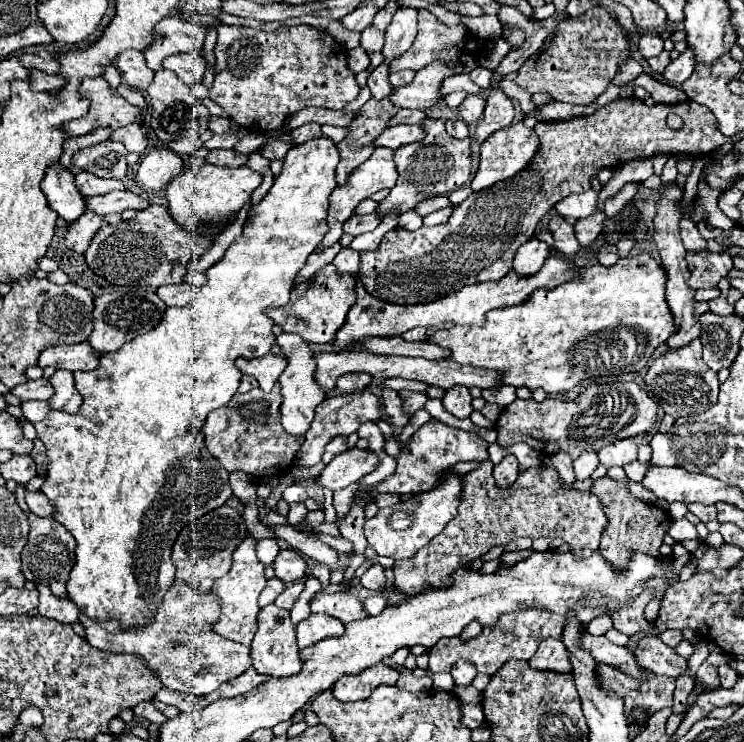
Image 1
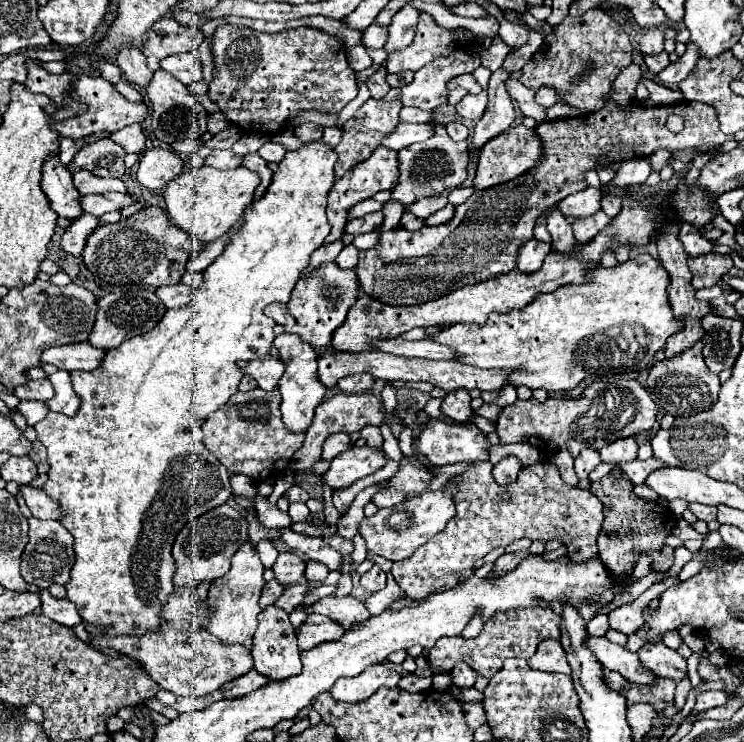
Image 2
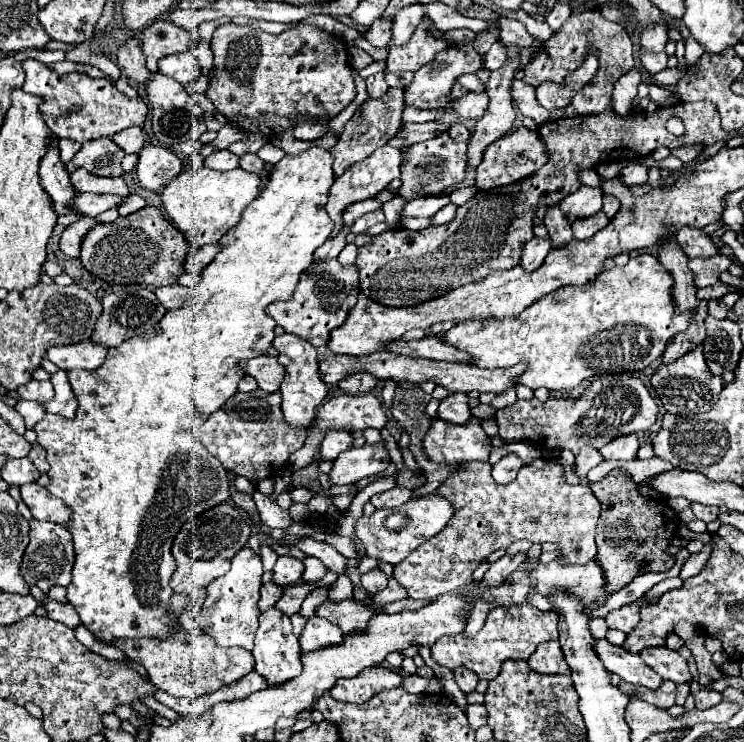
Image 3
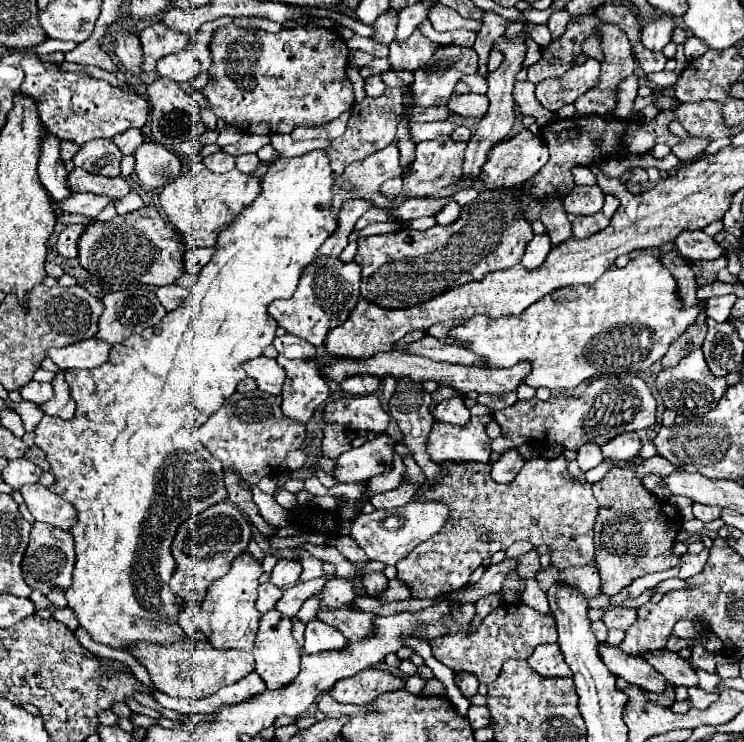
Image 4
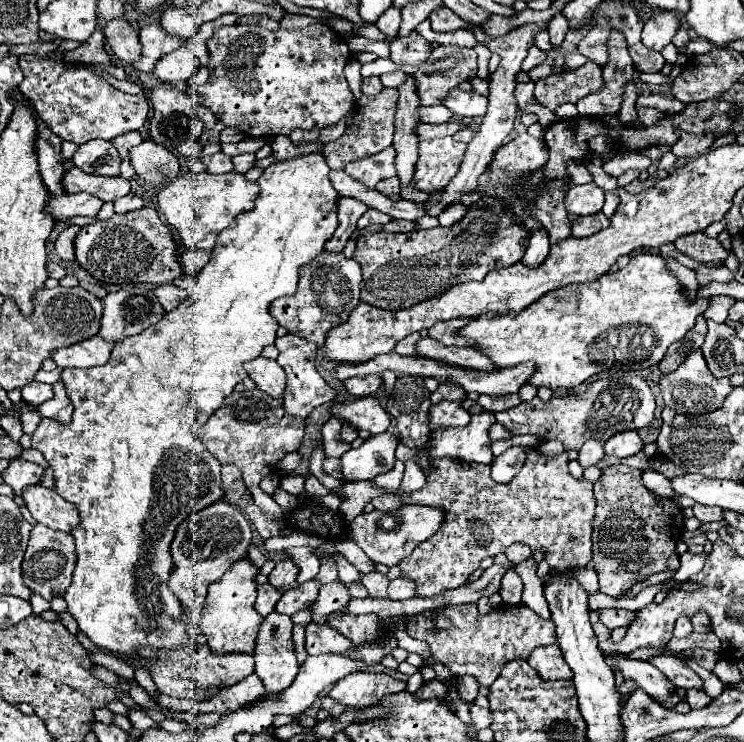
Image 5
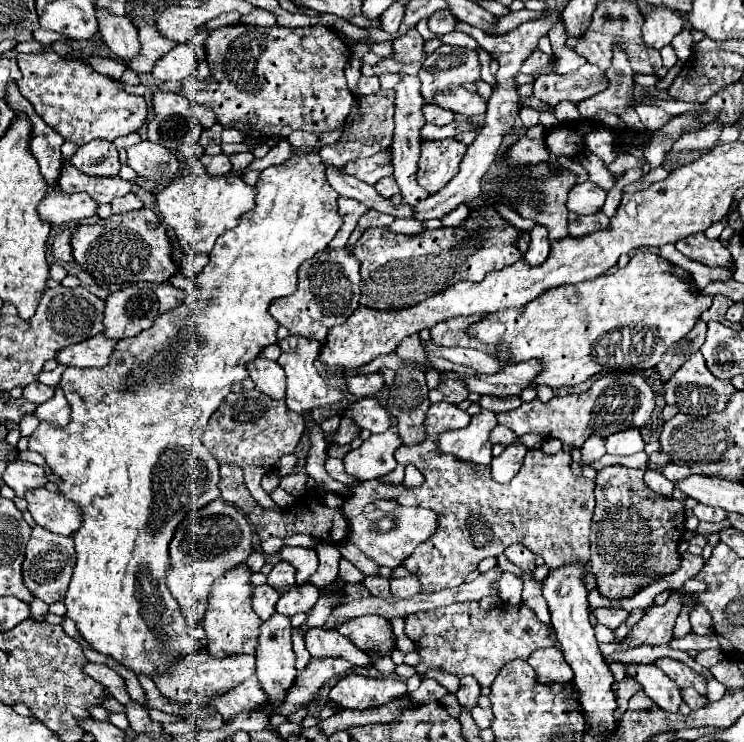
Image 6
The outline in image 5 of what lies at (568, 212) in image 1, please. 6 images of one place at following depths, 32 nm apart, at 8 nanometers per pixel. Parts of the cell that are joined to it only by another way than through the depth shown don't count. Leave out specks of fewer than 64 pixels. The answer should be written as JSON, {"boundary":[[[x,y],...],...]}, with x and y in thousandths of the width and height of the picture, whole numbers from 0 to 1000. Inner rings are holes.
{"boundary":[[[801,248],[769,251],[761,259],[761,283],[774,291],[801,288],[812,278],[812,259]]]}

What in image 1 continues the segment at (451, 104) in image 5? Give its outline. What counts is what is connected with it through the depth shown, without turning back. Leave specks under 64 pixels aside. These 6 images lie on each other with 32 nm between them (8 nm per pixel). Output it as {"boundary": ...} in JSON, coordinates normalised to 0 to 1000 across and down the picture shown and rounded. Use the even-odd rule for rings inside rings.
{"boundary":[[[629,129],[629,135],[624,135],[624,137],[616,143],[618,159],[621,159],[629,170],[640,167],[640,164],[648,159],[651,140],[653,140],[651,132],[645,132],[645,129]]]}

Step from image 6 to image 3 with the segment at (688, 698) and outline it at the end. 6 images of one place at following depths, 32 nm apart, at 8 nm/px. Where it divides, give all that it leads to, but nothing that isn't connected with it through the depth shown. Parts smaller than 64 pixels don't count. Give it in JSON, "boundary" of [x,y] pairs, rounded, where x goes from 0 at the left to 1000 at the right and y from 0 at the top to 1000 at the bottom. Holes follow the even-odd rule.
{"boundary":[[[934,915],[929,920],[927,933],[933,935],[935,957],[941,957],[941,954],[957,954],[957,951],[962,951],[962,949],[970,946],[970,935],[965,935],[960,930],[941,930],[938,915]]]}

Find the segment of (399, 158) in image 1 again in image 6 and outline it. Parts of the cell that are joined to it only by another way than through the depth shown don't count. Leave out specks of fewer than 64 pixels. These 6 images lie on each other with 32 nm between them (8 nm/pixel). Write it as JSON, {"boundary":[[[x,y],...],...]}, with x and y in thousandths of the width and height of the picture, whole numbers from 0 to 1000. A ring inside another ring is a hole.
{"boundary":[[[610,186],[578,189],[578,191],[573,189],[573,191],[567,191],[565,202],[567,202],[567,208],[565,208],[565,218],[562,218],[559,243],[573,259],[586,261],[616,232],[618,216],[626,205],[626,194],[616,191]]]}

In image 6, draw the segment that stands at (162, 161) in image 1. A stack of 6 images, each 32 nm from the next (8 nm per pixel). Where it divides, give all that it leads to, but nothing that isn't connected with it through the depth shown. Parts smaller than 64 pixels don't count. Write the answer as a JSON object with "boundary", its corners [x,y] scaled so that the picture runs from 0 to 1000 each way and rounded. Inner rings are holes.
{"boundary":[[[188,191],[172,199],[172,221],[183,229],[183,235],[204,248],[223,248],[239,235],[237,210],[207,191]]]}

